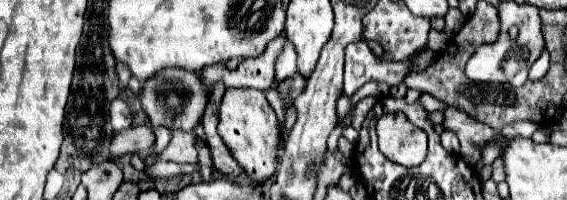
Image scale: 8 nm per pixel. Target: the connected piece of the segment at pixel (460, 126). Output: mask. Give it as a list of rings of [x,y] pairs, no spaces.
[[[445,106],[441,110],[443,114],[443,128],[453,130],[461,142],[461,158],[471,166],[471,168],[481,168],[481,148],[495,138],[495,130],[489,128],[483,122],[477,122],[475,118],[467,116],[465,112]]]

